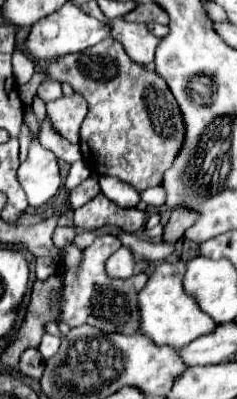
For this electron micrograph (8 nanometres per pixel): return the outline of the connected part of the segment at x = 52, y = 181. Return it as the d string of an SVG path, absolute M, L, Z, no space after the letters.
M26 107L24 111L24 125L30 129L32 141L28 149L26 161L18 169L20 185L24 187L28 195L28 203L32 209L38 209L46 205L60 189L60 173L58 173L58 161L52 151L44 149L38 141L38 119L32 111L32 107Z

